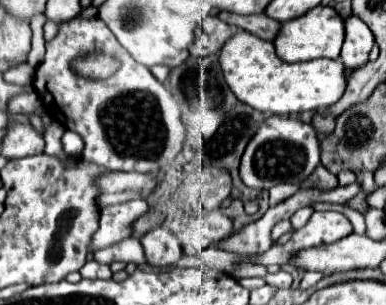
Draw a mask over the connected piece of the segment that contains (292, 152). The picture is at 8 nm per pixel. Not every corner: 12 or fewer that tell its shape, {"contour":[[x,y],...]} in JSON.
{"contour":[[271,115],[247,143],[239,171],[267,191],[319,165],[317,131]]}

